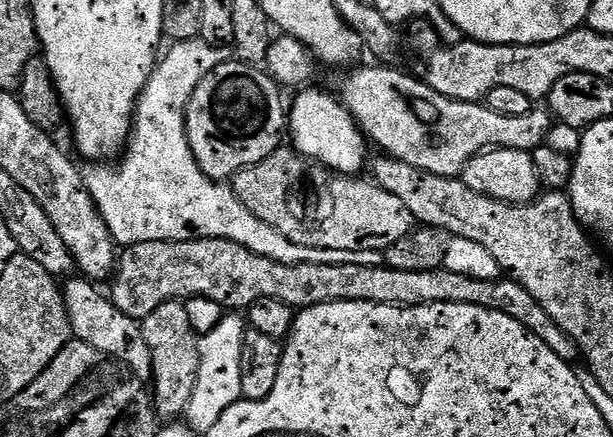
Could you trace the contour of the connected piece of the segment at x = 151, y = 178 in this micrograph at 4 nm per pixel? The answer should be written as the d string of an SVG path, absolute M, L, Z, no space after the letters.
M195 39L193 41L176 41L169 46L170 54L163 56L161 60L154 66L154 73L148 79L148 83L144 87L144 91L138 100L138 108L134 111L134 119L132 122L132 132L128 142L128 148L121 154L120 160L117 162L118 169L113 169L110 163L94 163L85 170L84 176L86 186L92 195L92 199L98 208L98 214L104 219L104 223L108 227L111 237L119 246L125 247L135 245L136 243L152 243L153 241L191 241L192 239L228 239L232 243L240 243L240 247L248 247L248 251L252 251L256 255L264 255L273 261L280 263L288 263L295 265L296 263L356 263L360 267L372 267L373 265L383 264L384 257L379 251L328 251L327 249L313 249L312 247L304 247L292 243L288 239L284 239L284 235L280 235L280 231L276 231L272 227L268 227L268 223L264 223L264 219L256 219L256 215L252 215L252 211L248 211L244 207L244 203L240 203L240 199L234 193L233 188L229 184L221 181L212 181L208 175L204 175L204 171L200 171L200 167L196 163L196 159L190 150L190 144L186 138L186 108L192 99L192 95L196 91L196 87L200 83L200 79L204 79L204 75L208 75L212 71L216 71L216 67L220 67L224 62L231 60L232 53L229 48L210 45L207 41Z

